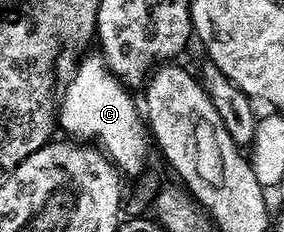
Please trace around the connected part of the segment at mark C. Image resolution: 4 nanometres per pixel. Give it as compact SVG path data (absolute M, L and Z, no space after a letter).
M101 55L86 56L79 62L74 77L67 82L66 93L63 96L61 93L56 108L56 124L61 131L63 128L67 132L63 132L67 137L93 142L110 157L119 173L134 178L147 167L148 128L139 105L137 108L126 92L129 92L127 85L107 70Z

